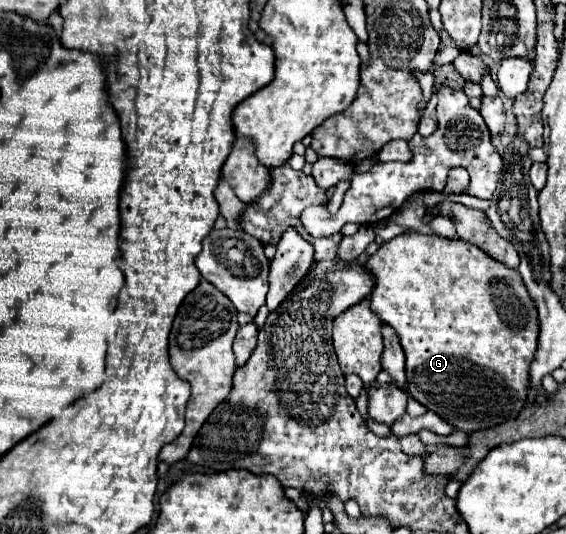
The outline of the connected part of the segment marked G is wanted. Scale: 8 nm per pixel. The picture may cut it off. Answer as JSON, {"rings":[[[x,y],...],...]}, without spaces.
{"rings":[[[406,231],[398,237],[394,237],[392,241],[386,241],[368,259],[366,267],[376,277],[376,287],[370,295],[370,307],[386,325],[390,325],[398,333],[400,345],[402,345],[404,355],[406,355],[408,391],[418,403],[422,403],[426,409],[434,411],[446,423],[450,423],[454,429],[460,429],[464,433],[496,427],[508,419],[514,419],[524,409],[526,399],[528,399],[528,367],[530,367],[534,353],[536,353],[536,339],[540,333],[540,323],[538,323],[536,305],[530,299],[530,295],[524,287],[524,281],[520,279],[520,273],[516,269],[508,269],[502,263],[496,263],[492,257],[488,257],[484,251],[480,251],[476,245],[466,243],[462,239],[444,239],[440,235],[422,235],[418,231]]]}

